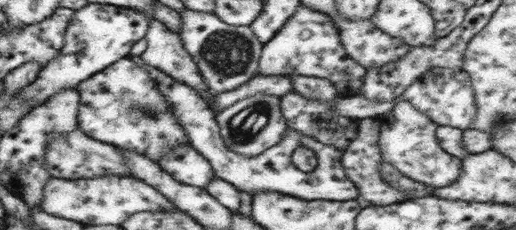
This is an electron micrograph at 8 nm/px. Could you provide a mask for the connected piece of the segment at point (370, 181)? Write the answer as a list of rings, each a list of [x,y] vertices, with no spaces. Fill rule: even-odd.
[[[375,118],[360,119],[358,126],[358,137],[351,143],[342,155],[342,165],[344,166],[346,175],[353,181],[357,187],[358,197],[356,201],[362,206],[387,206],[398,203],[410,198],[408,192],[393,188],[380,173],[380,162],[382,160],[381,151],[378,145],[379,135],[382,134],[380,122]]]

